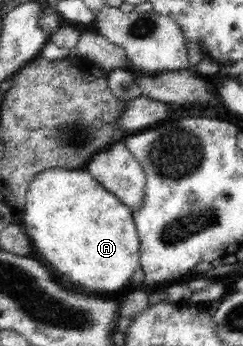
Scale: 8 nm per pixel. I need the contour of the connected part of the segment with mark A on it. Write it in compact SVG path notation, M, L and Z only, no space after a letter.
M55 167L41 171L29 184L25 200L25 206L22 208L22 225L28 234L28 238L31 240L34 252L40 252L45 257L46 262L52 264L54 270L62 275L66 275L70 282L80 284L82 289L93 294L96 294L96 291L106 291L106 296L110 296L108 293L112 293L112 291L122 291L124 293L124 291L130 289L130 281L136 270L140 268L140 239L138 238L135 221L133 220L133 211L121 203L115 195L106 191L106 188L100 185L86 169L70 170Z

